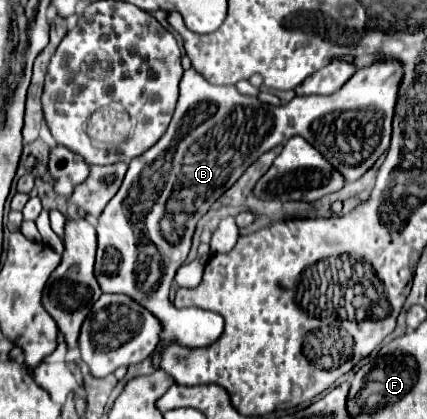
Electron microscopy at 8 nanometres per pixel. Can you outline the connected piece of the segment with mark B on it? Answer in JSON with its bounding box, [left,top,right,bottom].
[95,56,403,348]

